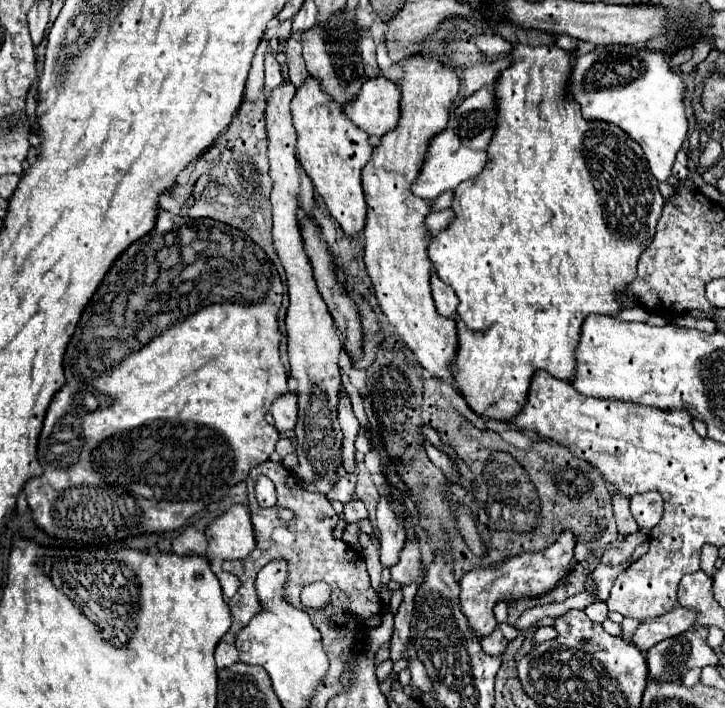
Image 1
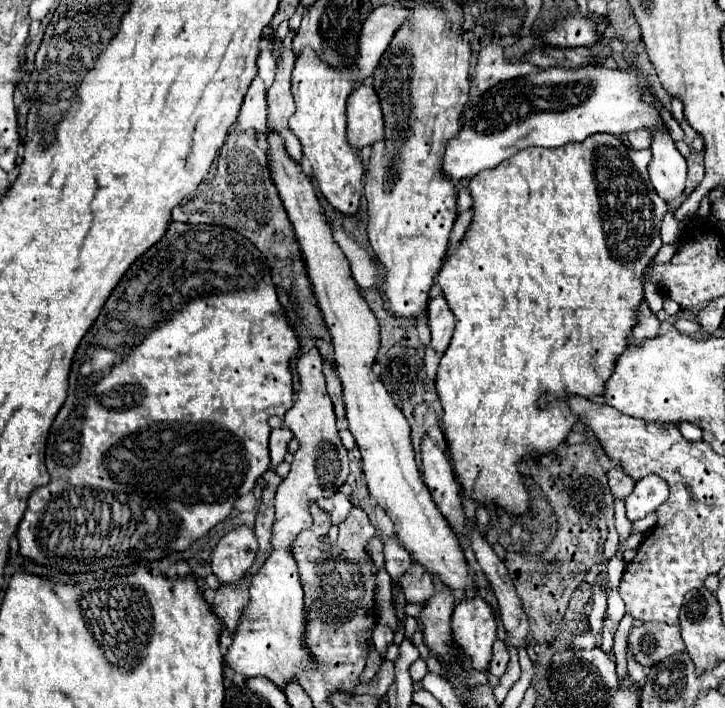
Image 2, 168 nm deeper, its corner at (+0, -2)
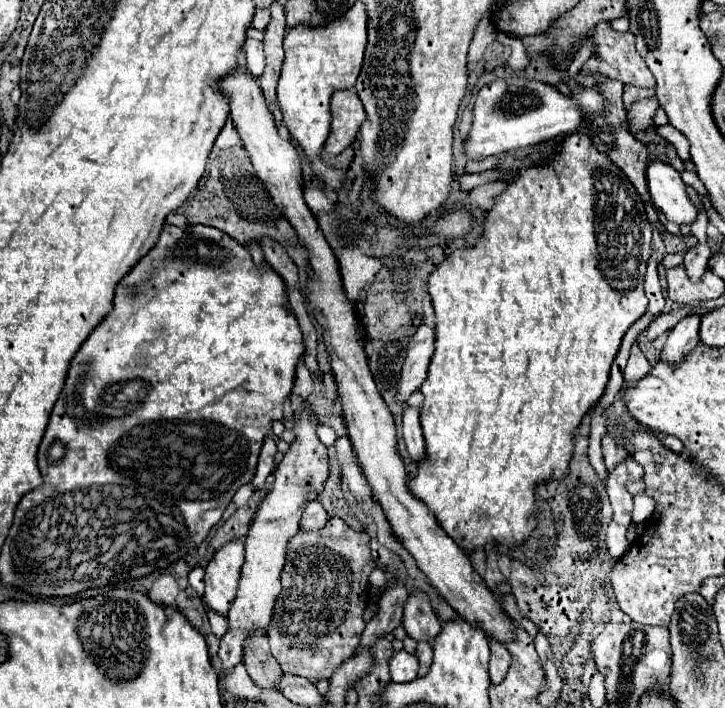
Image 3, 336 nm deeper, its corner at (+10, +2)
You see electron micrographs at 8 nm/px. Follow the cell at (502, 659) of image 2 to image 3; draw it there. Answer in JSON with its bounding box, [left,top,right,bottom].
[490,640,510,684]

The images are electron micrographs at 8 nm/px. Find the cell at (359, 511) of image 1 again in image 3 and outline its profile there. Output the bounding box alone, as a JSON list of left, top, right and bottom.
[268,518,376,682]

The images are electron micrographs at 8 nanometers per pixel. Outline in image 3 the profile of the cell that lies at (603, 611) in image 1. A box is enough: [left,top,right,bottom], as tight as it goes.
[632,494,656,524]

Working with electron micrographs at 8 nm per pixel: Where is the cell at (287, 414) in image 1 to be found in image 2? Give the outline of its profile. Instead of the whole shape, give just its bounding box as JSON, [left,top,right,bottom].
[270,428,294,468]

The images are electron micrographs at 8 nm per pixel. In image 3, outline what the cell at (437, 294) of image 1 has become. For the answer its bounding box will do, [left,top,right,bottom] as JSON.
[396,322,434,404]

